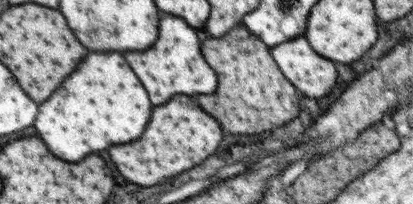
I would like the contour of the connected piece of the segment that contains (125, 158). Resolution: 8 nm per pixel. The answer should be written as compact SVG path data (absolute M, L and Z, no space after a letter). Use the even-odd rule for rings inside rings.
M176 96L164 106L154 108L142 138L130 142L128 146L122 146L122 148L130 148L130 154L124 152L120 154L120 146L112 146L110 156L126 180L138 186L154 186L188 168L194 168L210 154L214 154L220 142L222 142L222 130L218 122L212 116L208 116L200 106L196 106L188 96ZM134 144L144 144L144 146L134 146Z

